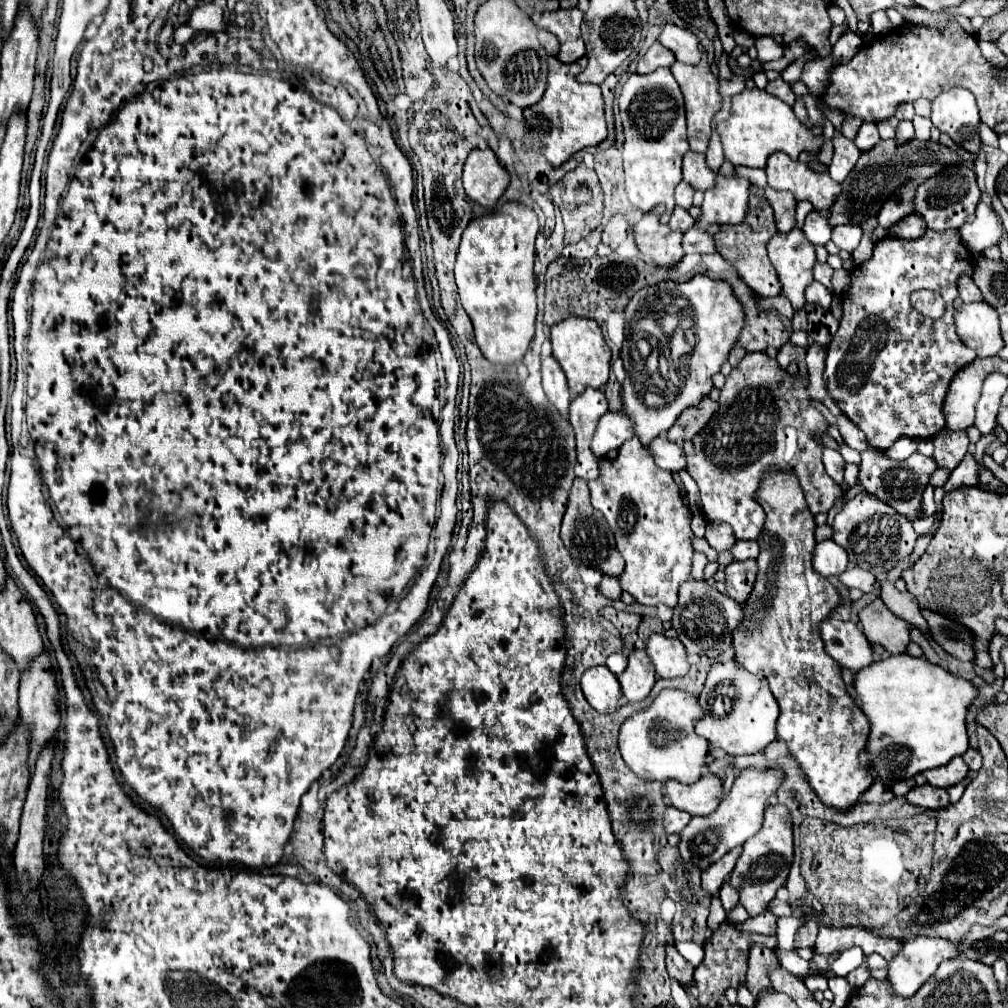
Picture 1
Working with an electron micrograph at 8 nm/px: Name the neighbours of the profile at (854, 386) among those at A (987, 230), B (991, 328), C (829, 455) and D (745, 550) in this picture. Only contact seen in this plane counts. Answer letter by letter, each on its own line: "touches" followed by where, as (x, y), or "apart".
A: touches (965, 244)
B: touches (960, 337)
C: apart
D: apart

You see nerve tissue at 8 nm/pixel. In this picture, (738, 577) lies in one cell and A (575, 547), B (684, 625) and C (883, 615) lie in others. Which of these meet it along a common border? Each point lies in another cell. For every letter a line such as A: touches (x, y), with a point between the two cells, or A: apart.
A: apart
B: touches (733, 599)
C: apart

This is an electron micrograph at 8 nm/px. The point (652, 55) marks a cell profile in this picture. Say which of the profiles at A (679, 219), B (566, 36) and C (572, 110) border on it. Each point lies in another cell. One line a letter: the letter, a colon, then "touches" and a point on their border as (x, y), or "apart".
A: apart
B: apart
C: apart

